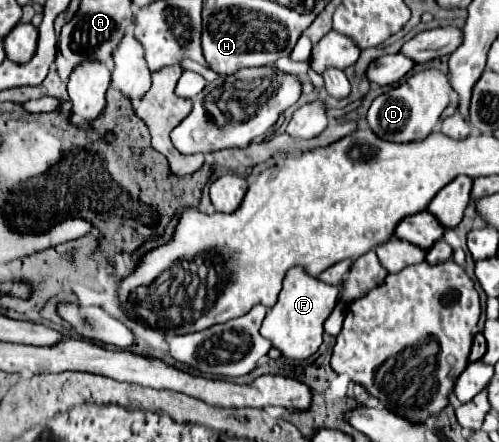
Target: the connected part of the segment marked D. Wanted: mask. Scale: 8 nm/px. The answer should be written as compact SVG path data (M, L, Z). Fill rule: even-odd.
M422 70L410 76L400 88L392 88L372 102L366 114L368 126L378 138L384 138L388 142L420 142L436 128L440 114L450 102L450 92L452 88L442 72Z

